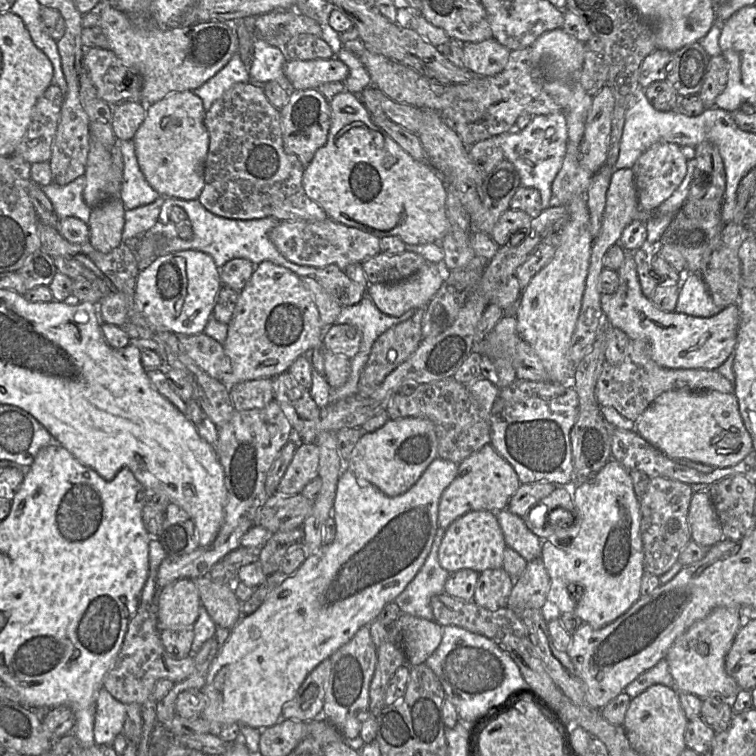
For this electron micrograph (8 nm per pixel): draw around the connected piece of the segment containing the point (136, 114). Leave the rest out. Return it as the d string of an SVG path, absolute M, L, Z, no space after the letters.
M123 101L112 108L112 129L117 140L132 140L145 118L146 105Z

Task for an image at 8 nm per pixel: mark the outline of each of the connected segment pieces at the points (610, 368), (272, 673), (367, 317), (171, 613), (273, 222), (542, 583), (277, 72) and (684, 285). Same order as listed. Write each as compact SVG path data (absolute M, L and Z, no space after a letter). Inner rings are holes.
M642 339L629 340L623 361L618 365L603 364L596 384L595 397L601 407L615 408L623 417L636 421L663 392L673 389L716 390L733 393L734 386L717 370L671 369L659 366L651 357L651 348Z
M437 457L409 490L390 497L374 485L361 482L349 469L342 470L333 503L332 517L336 523L333 542L322 544L307 556L294 574L284 576L254 613L242 616L213 659L201 689L206 697L201 717L211 723L210 733L218 735L221 726L231 723L260 730L278 723L283 706L296 696L312 670L346 644L362 626L377 618L387 603L395 601L431 551L439 528L439 501L457 471L457 464Z
M366 294L358 303L342 307L335 324L357 327L361 332L361 343L358 352L350 359L351 371L347 381L331 389L330 402L357 394L359 377L375 340L390 327L411 318L415 310L410 309L398 317L389 316L382 313Z
M189 578L178 579L158 593L157 619L160 630L192 628L201 606L198 589Z
M171 198L164 200L160 209L158 222L150 229L150 231L159 232L164 236L161 251L162 255L174 251L192 249L210 255L218 269L231 259L243 258L248 259L255 266L263 261L270 261L293 271L299 277L313 276L315 267L298 265L287 260L270 241L268 233L279 223L280 221L273 217L250 220L225 218L208 211L198 199L183 200ZM171 206L178 206L186 212L187 219L190 222L193 231L190 239L182 239L178 237L175 231L175 224L171 223L168 218L168 210Z
M539 557L527 562L523 573L515 579L507 607L516 614L526 608L541 609L547 601L549 575Z
M263 40L253 42L253 57L248 67L249 82L263 85L276 81L284 90L291 91L292 86L283 72L286 56L283 52Z
M686 272L679 287L674 311L695 317L711 317L723 309L717 306L701 276Z

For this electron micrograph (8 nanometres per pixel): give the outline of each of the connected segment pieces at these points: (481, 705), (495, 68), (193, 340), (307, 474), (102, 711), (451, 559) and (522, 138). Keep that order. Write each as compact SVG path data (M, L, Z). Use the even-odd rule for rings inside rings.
M454 625L443 627L438 648L424 662L441 682L446 698L456 707L460 721L475 723L492 705L526 685L510 655L487 637Z
M495 39L465 42L462 50L465 68L476 76L494 76L502 72L511 52Z
M203 332L196 335L177 335L184 353L204 372L221 381L232 370L223 345Z
M298 442L293 458L287 466L276 494L300 493L306 484L318 476L319 448L315 443Z
M101 688L96 699L94 742L99 745L113 745L118 734L123 733L127 718L126 705Z
M488 510L469 511L453 521L447 528L438 550L440 565L449 573L471 569L481 573L503 566L507 547L496 513Z
M564 112L532 116L530 123L522 130L511 130L495 136L495 141L504 152L505 159L515 166L520 183L524 187L536 188L541 195L542 208L550 206L552 184L560 171L567 150L568 126Z

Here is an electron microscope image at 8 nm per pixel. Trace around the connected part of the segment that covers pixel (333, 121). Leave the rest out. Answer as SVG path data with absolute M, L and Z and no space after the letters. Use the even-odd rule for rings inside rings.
M346 90L328 101L330 127L327 140L305 166L302 190L317 203L328 218L340 224L358 228L379 238L397 236L405 244L439 243L448 231L445 181L428 162L414 159L383 130L373 124L359 96Z

